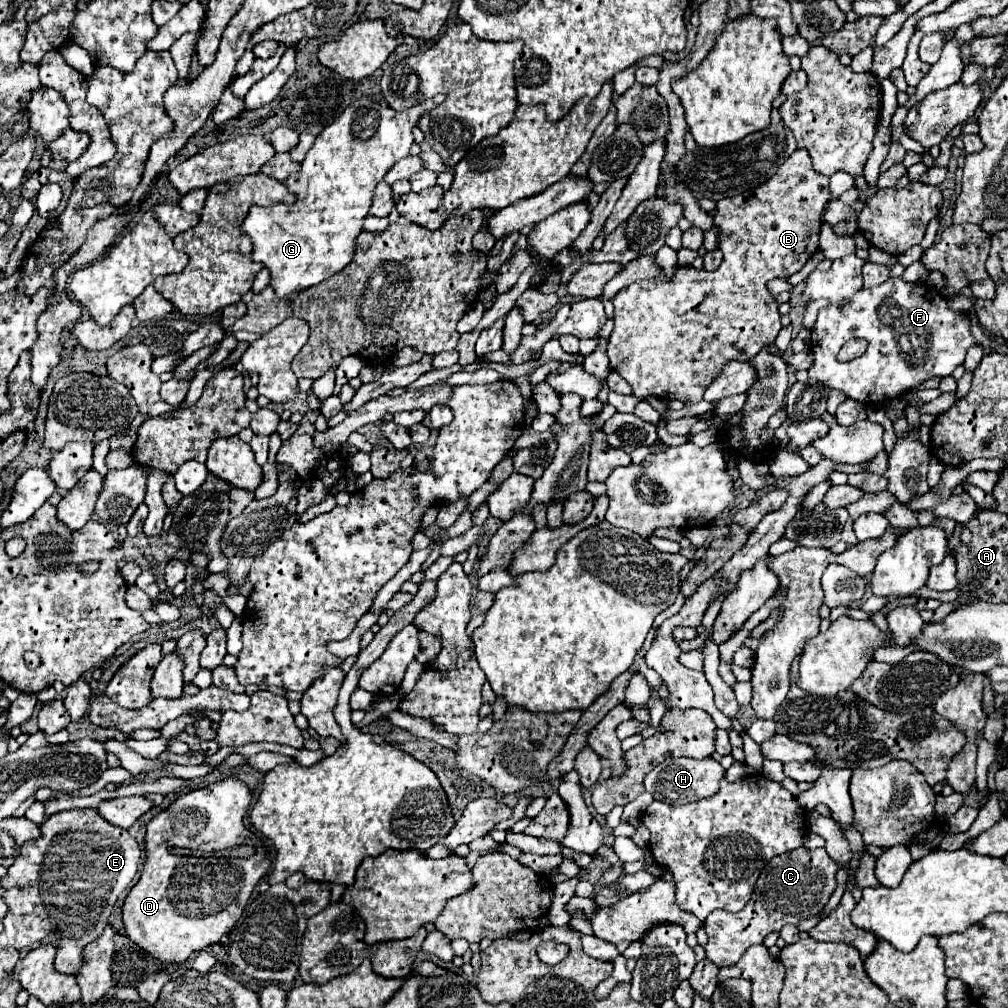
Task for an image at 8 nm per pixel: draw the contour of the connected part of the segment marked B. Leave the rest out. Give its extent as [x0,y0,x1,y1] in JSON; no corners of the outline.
[607,149,830,407]

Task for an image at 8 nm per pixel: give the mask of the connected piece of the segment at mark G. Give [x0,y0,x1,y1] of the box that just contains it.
[242,97,414,297]

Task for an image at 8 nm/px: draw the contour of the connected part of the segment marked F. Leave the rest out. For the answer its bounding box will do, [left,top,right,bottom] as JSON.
[800,255,976,405]

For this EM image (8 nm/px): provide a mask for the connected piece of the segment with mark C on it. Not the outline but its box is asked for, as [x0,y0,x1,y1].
[704,847,838,967]

